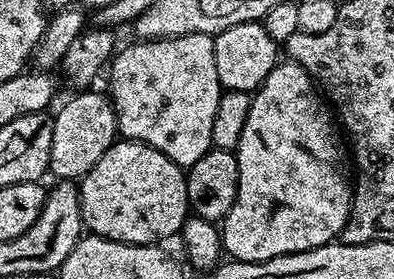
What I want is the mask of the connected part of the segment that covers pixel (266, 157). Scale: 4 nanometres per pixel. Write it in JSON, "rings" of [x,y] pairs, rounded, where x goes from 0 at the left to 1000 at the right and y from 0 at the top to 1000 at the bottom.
{"rings":[[[721,211],[703,226],[685,254],[685,269],[675,269],[675,283],[662,297],[657,319],[640,333],[635,412],[624,412],[624,455],[614,455],[614,498],[594,538],[609,616],[604,627],[604,699],[594,713],[594,742],[584,742],[584,756],[569,774],[563,796],[563,892],[586,932],[683,935],[698,921],[723,921],[739,907],[774,907],[820,878],[840,878],[860,853],[863,832],[878,814],[883,774],[893,753],[898,688],[896,667],[888,659],[888,634],[883,649],[881,627],[873,624],[873,563],[863,552],[863,491],[868,505],[868,477],[858,459],[855,423],[848,416],[845,394],[827,373],[825,351],[792,272],[739,211]]]}

